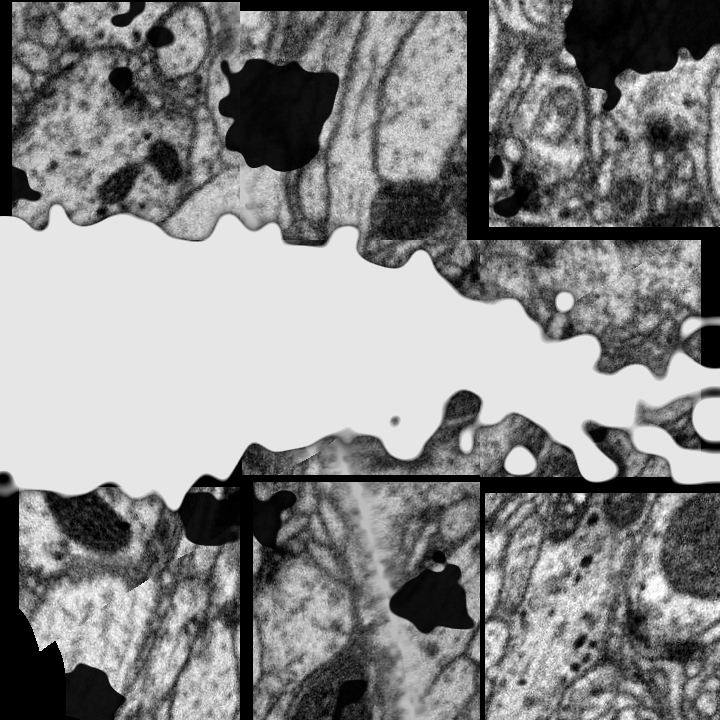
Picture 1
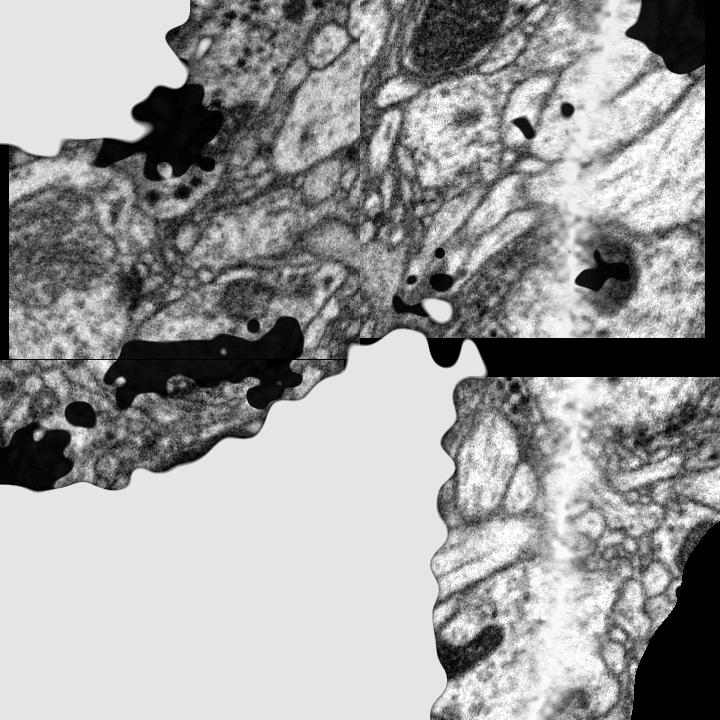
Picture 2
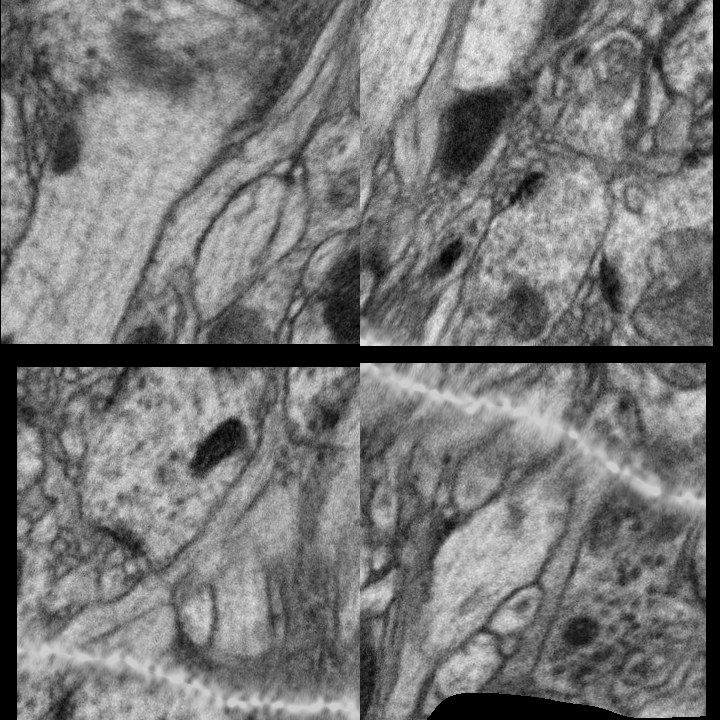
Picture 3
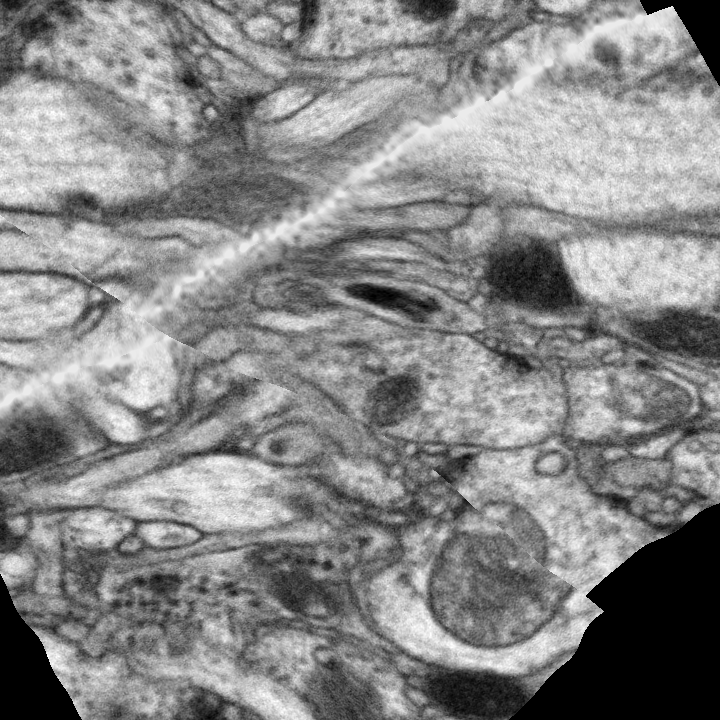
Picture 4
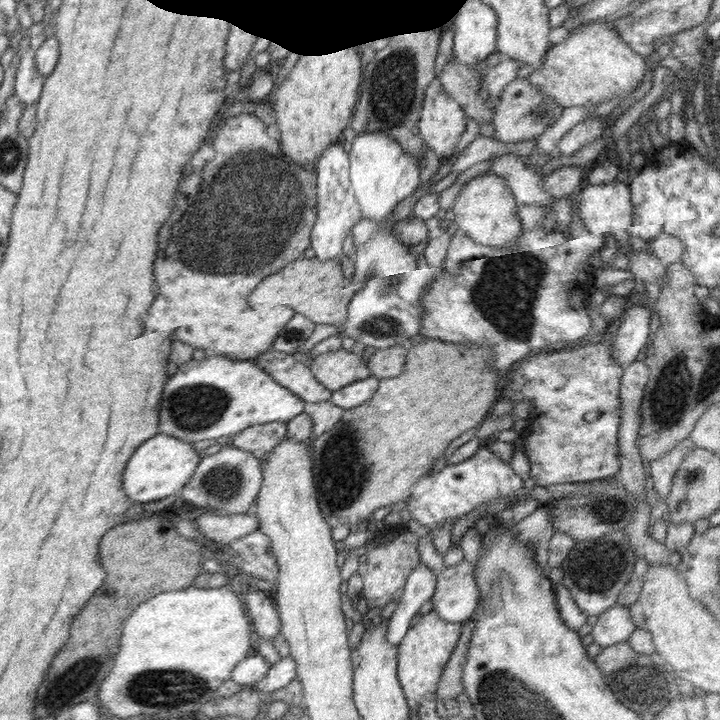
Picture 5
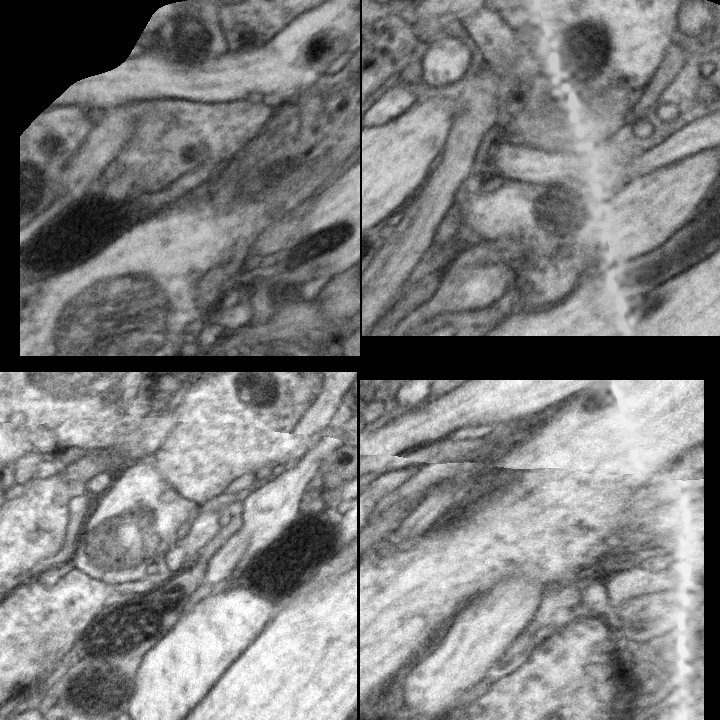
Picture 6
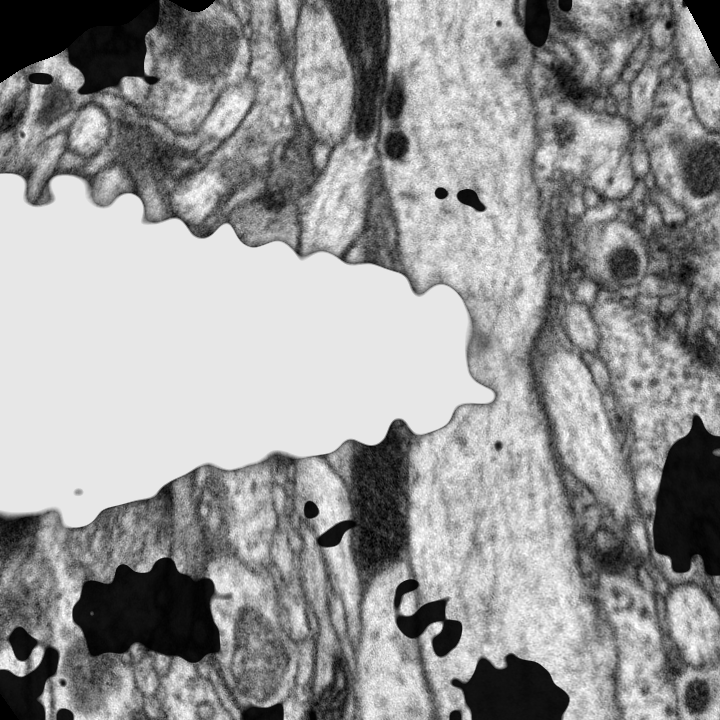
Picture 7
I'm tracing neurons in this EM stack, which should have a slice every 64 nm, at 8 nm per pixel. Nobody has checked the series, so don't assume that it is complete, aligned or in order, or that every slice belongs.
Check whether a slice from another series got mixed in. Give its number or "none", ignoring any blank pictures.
5

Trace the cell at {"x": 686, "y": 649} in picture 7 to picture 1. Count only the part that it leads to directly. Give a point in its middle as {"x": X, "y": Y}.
{"x": 183, "y": 39}

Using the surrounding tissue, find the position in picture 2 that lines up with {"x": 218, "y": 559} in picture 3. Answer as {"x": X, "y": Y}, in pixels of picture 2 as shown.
{"x": 490, "y": 544}

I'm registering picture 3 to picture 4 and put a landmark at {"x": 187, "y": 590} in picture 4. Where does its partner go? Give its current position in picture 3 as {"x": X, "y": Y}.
{"x": 604, "y": 616}

